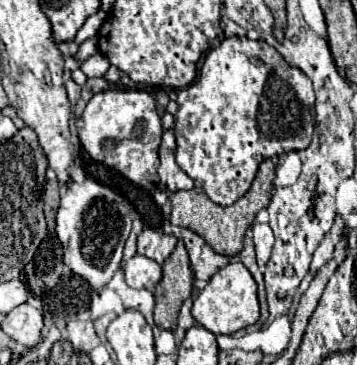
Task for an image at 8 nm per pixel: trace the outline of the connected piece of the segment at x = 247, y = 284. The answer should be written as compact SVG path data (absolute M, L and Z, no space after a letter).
M241 262L223 266L209 284L199 292L191 308L193 318L213 334L233 334L243 330L259 320L259 302L257 302L257 284L249 270Z

